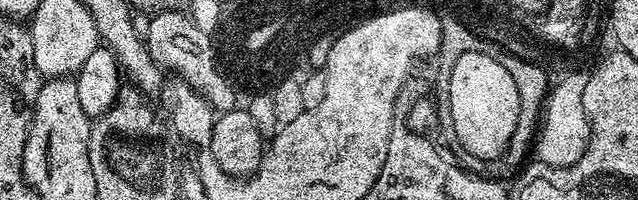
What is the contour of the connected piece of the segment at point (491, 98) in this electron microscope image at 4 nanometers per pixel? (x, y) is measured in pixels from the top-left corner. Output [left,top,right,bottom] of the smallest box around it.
[449,52,518,159]

